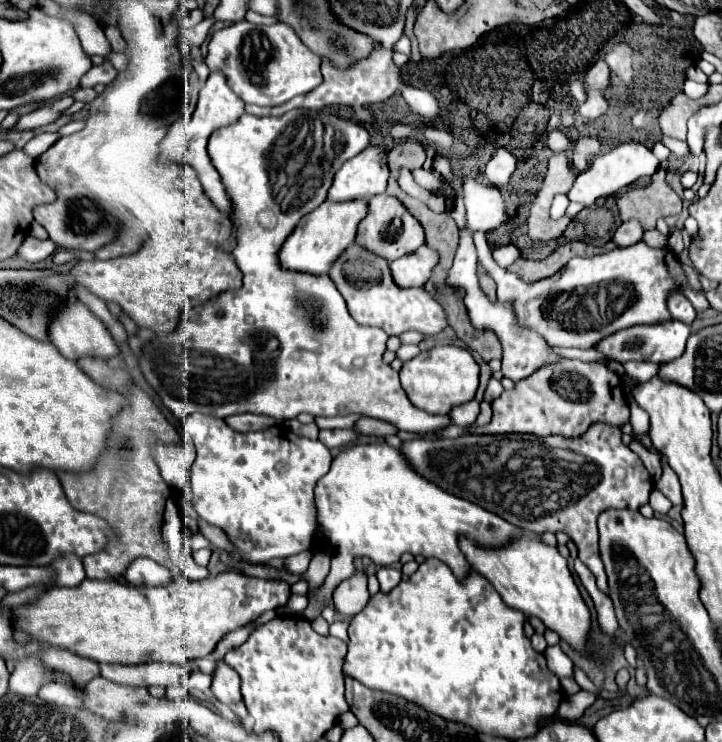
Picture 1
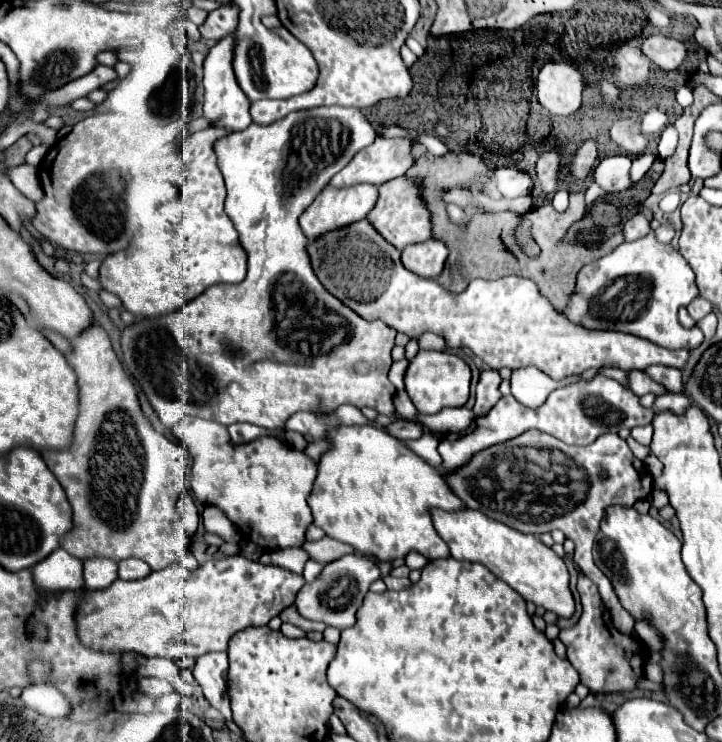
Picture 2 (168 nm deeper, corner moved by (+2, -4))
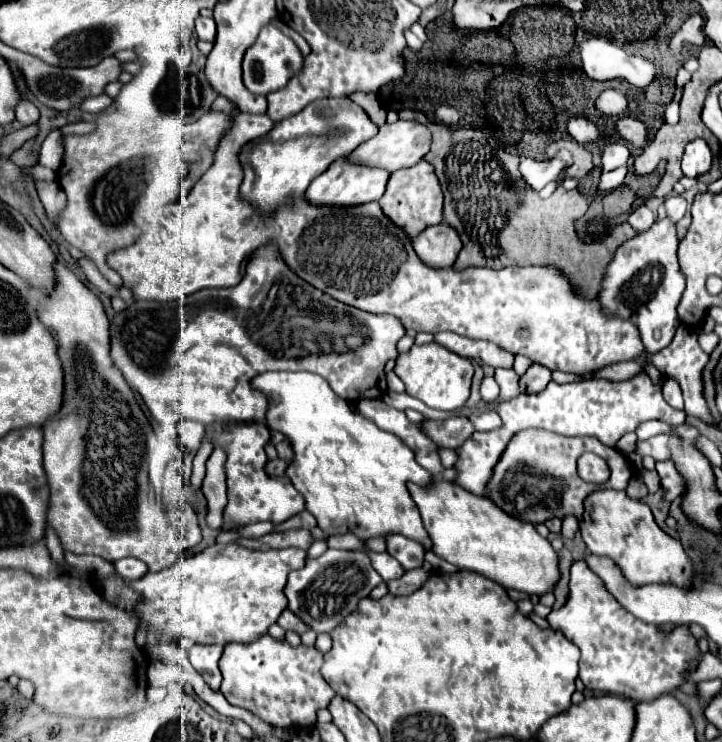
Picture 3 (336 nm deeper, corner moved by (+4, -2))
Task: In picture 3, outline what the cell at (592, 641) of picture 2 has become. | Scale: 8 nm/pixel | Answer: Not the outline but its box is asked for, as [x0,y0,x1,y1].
[547,561,701,701]

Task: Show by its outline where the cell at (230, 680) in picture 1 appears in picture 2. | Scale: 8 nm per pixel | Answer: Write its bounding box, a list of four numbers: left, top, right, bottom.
[193,653,231,721]

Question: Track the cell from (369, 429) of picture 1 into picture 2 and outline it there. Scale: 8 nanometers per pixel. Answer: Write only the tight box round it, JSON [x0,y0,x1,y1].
[385,421,423,441]

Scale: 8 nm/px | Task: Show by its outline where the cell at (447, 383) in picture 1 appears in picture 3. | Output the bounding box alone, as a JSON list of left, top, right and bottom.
[395,343,473,411]

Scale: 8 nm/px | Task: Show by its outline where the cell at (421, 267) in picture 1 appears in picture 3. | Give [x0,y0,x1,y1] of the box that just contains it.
[413,223,463,269]

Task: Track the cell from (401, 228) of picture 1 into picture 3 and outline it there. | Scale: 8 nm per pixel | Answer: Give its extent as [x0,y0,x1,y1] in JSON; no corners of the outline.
[379,161,443,237]

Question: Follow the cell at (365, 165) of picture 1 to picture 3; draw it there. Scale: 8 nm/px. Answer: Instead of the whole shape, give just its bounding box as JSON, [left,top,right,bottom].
[349,121,431,171]

